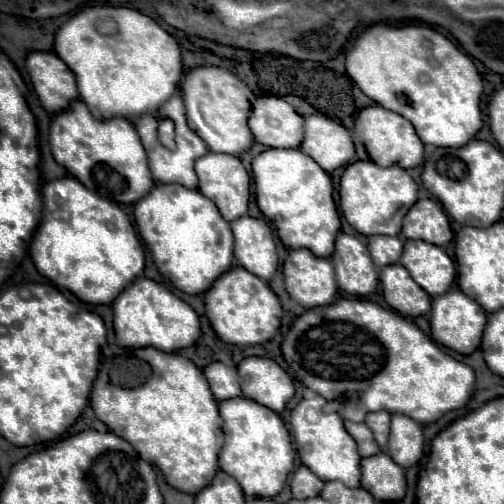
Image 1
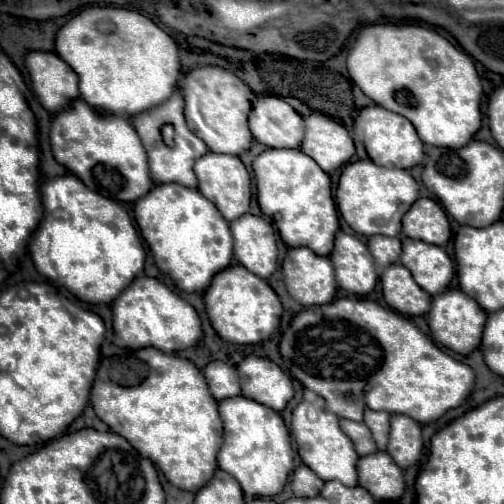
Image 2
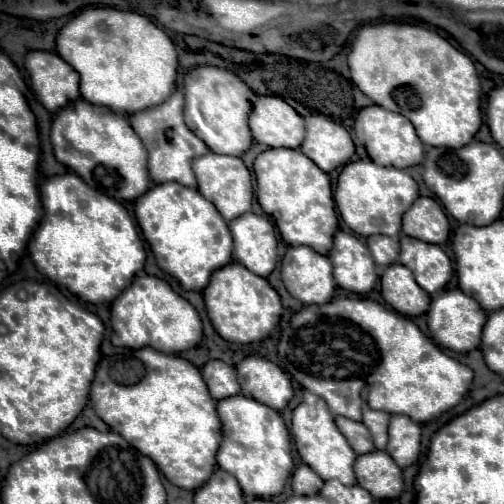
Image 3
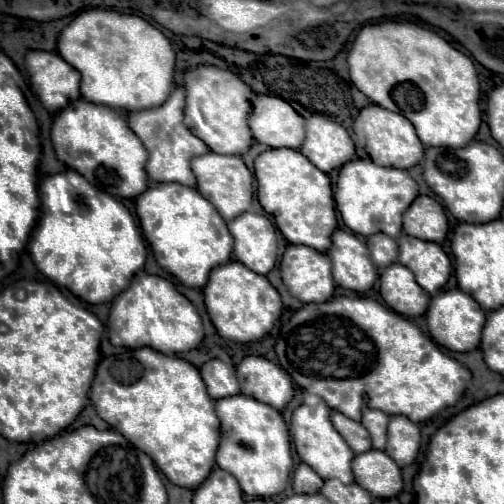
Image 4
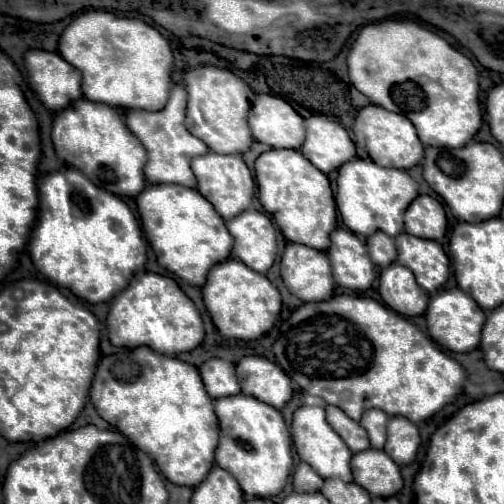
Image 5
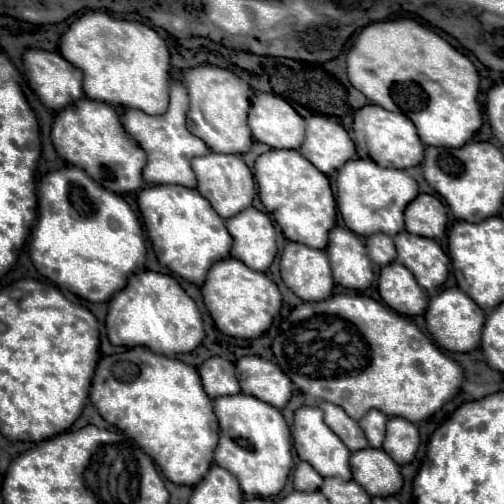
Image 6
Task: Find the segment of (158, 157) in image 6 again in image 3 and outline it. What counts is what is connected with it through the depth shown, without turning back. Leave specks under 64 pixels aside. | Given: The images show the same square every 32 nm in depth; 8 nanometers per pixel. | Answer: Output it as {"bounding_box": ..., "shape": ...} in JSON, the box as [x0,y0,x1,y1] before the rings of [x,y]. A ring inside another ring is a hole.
{"bounding_box":[130,90,208,188],"shape":[[[176,90],[164,104],[144,110],[144,112],[136,112],[130,116],[130,124],[136,130],[136,134],[140,136],[144,148],[148,150],[148,170],[150,170],[150,178],[152,182],[178,182],[190,188],[196,188],[196,176],[192,172],[192,160],[206,154],[208,146],[194,136],[188,126],[184,124],[184,94],[180,90]],[[172,128],[174,136],[172,142],[166,140],[166,130]]]}

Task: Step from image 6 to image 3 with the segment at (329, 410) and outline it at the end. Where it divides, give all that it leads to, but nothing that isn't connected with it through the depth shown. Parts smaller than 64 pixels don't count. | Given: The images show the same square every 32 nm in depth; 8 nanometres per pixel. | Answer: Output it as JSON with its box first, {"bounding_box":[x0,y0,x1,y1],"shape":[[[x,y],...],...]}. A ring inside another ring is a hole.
{"bounding_box":[336,416,376,454],"shape":[[[338,416],[336,424],[338,424],[340,432],[352,444],[352,448],[354,448],[356,454],[368,454],[368,452],[376,450],[374,442],[372,442],[372,436],[370,436],[370,430],[362,422],[354,422],[354,420],[348,420],[344,416]]]}

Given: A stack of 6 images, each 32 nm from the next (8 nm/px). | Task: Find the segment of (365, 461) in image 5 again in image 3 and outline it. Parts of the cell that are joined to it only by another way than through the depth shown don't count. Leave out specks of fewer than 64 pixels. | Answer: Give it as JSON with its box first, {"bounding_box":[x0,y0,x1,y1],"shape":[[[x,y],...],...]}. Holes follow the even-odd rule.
{"bounding_box":[356,452,402,500],"shape":[[[370,452],[356,458],[358,484],[372,492],[376,500],[396,500],[402,494],[402,470],[386,452]]]}

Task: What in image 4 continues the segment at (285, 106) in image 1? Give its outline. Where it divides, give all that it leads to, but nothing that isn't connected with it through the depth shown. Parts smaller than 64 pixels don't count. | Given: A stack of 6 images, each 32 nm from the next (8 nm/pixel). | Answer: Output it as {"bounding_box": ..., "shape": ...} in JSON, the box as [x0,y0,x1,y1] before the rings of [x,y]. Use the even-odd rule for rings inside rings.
{"bounding_box":[248,94,304,148],"shape":[[[274,94],[258,95],[248,124],[253,138],[270,148],[300,148],[304,142],[304,118]]]}

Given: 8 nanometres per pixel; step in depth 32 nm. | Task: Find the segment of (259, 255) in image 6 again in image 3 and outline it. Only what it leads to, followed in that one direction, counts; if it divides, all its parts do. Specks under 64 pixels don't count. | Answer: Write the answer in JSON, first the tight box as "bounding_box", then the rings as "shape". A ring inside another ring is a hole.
{"bounding_box":[230,212,276,278],"shape":[[[246,212],[240,220],[232,220],[230,232],[234,236],[234,260],[244,264],[250,272],[268,278],[276,268],[276,234],[268,218]]]}

